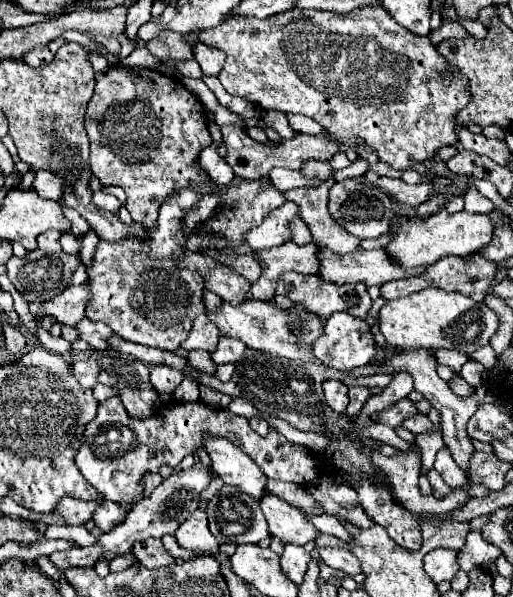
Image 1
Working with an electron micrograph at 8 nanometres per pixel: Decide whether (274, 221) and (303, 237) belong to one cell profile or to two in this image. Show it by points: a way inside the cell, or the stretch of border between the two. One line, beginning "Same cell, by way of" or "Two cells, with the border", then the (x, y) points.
Two cells, with the border (290, 241), (289, 222), (293, 219), (293, 216), (298, 215)

